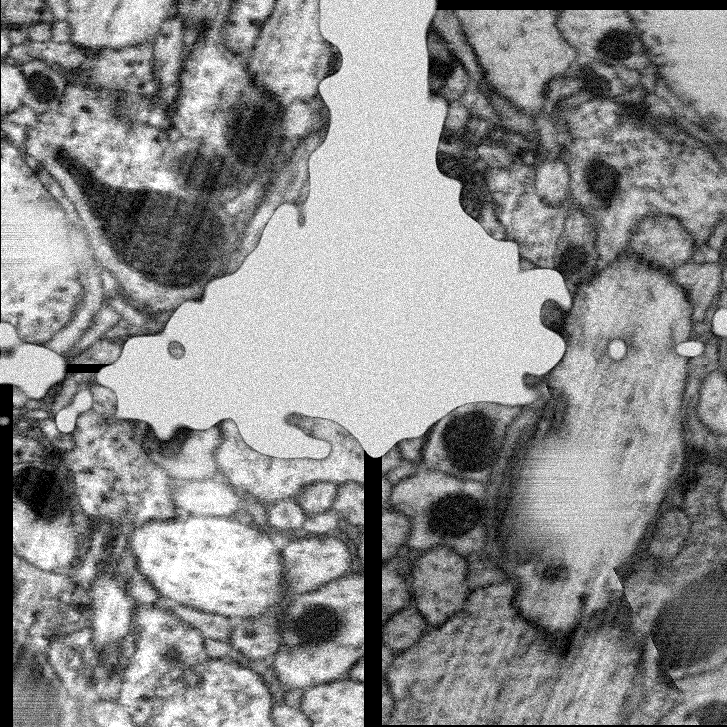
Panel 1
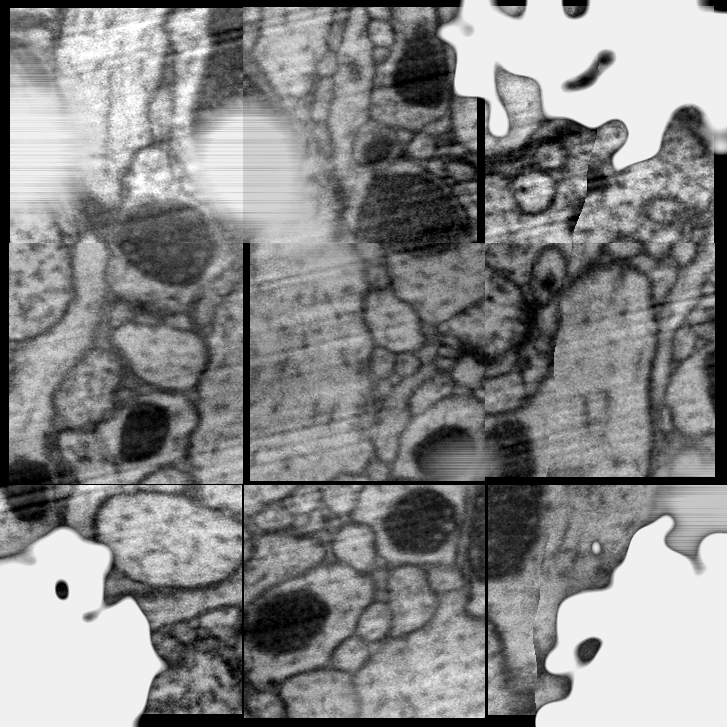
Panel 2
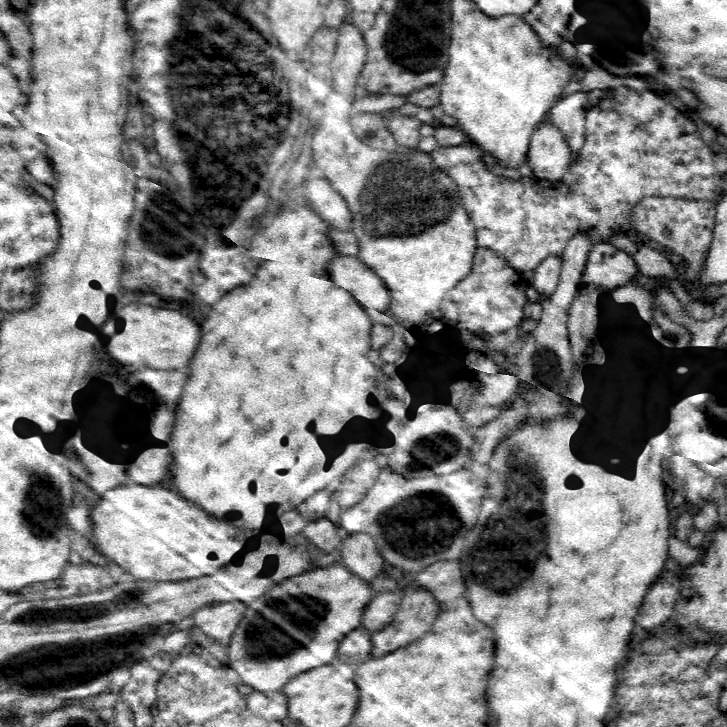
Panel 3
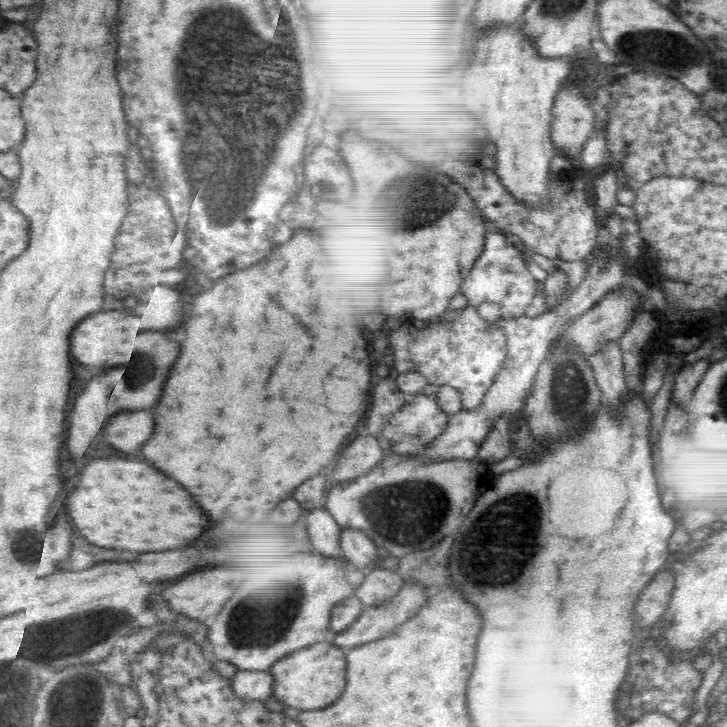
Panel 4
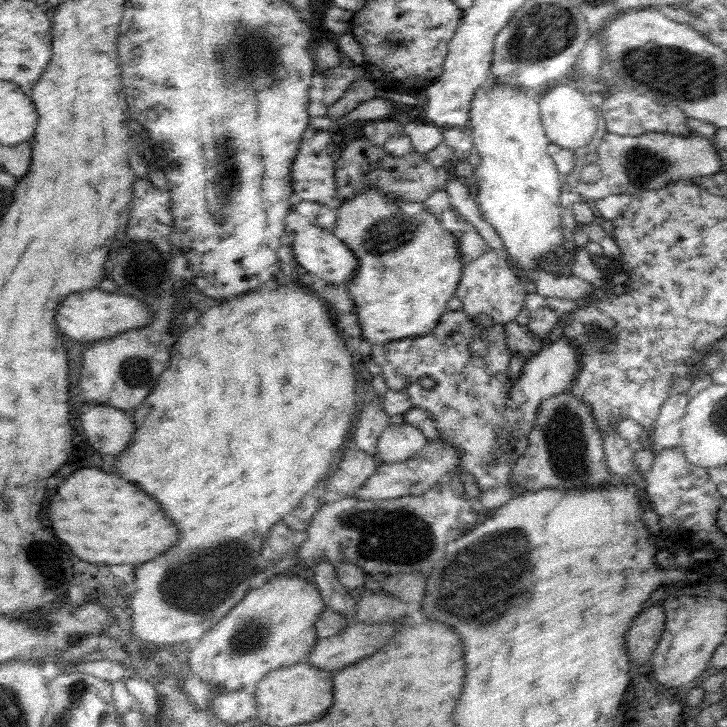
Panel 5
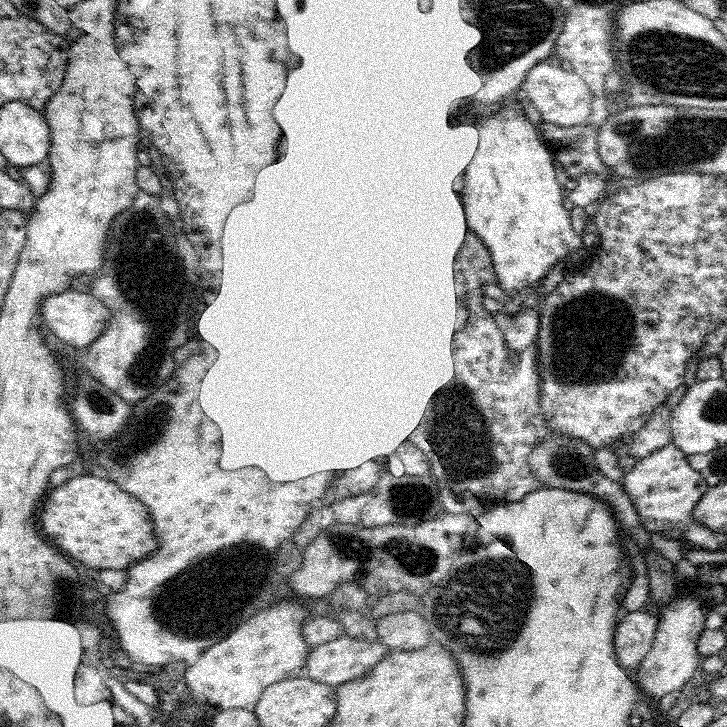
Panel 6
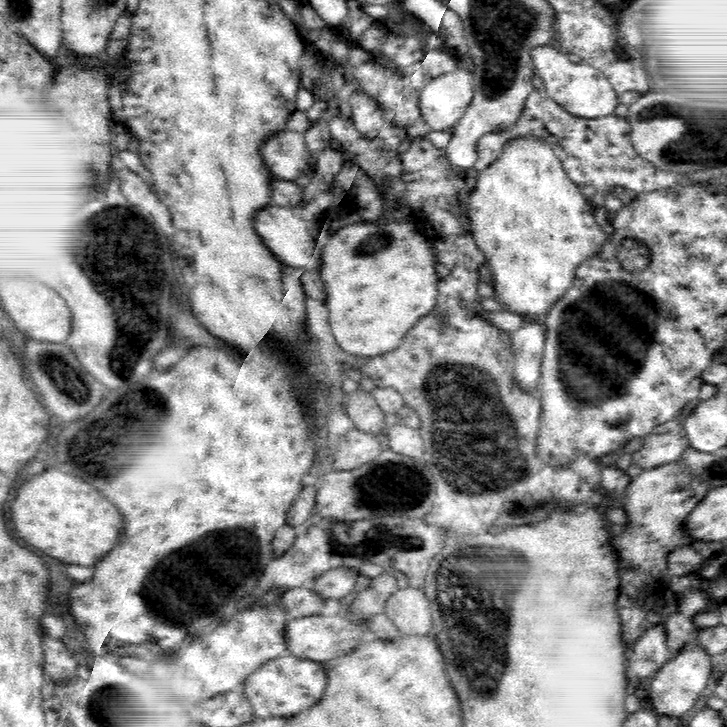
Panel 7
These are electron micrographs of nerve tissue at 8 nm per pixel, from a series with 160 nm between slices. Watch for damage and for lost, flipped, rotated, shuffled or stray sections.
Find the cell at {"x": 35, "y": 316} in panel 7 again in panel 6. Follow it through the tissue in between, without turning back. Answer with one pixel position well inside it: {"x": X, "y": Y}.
{"x": 77, "y": 318}

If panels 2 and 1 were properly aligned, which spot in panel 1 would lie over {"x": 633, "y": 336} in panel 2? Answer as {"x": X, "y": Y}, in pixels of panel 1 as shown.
{"x": 657, "y": 361}

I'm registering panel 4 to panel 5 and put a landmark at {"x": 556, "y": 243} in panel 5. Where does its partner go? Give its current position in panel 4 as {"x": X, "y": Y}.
{"x": 563, "y": 226}

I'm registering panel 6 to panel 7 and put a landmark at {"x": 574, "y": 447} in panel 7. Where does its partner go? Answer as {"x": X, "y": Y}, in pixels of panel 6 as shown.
{"x": 558, "y": 448}

